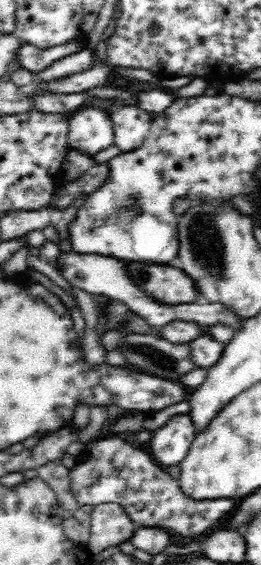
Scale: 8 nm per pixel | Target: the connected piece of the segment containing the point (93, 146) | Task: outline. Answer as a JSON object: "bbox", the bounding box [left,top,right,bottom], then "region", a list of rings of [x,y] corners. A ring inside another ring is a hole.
{"bbox":[68,108,113,156],"region":[[[100,108],[78,110],[69,118],[68,143],[71,149],[94,156],[113,145],[113,123]]]}

